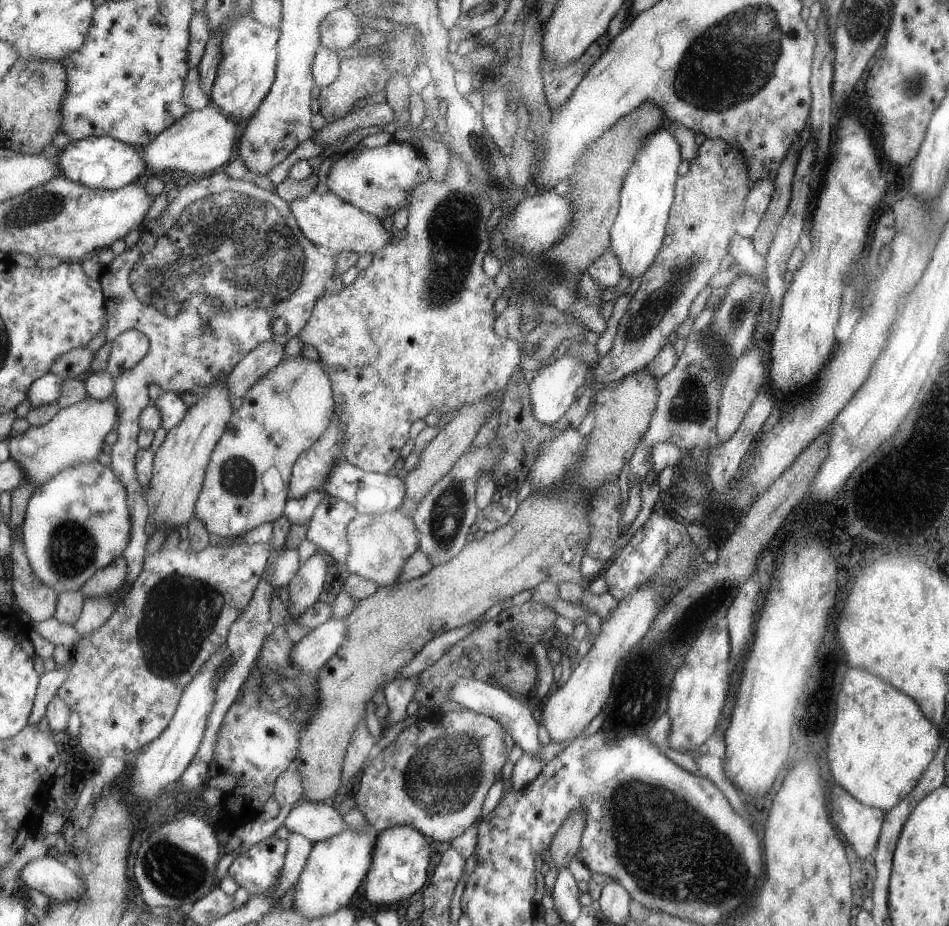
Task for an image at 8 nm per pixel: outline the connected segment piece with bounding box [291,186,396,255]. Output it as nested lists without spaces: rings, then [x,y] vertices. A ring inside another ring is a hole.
[[[317,187],[307,198],[292,202],[292,209],[298,225],[306,237],[319,246],[330,247],[335,253],[350,251],[359,255],[370,252],[373,255],[385,248],[394,238],[395,231],[383,226],[383,221],[374,214],[347,203],[340,196],[325,187]]]

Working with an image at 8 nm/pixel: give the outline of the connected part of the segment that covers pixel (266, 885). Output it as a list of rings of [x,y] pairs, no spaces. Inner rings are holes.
[[[273,835],[265,837],[244,855],[233,860],[229,867],[229,876],[237,882],[239,887],[248,890],[250,896],[266,893],[269,888],[275,886],[276,880],[282,875],[289,847],[290,844],[286,840],[280,840]]]

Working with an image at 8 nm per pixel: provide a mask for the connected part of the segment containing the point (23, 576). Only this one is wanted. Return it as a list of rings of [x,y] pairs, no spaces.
[[[11,532],[13,596],[31,621],[46,621],[55,617],[59,594],[52,586],[45,584],[36,576],[23,539],[15,539],[14,536]]]

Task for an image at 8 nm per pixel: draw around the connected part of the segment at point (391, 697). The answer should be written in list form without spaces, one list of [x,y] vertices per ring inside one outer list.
[[[418,676],[406,679],[395,679],[390,682],[383,692],[385,693],[384,702],[389,706],[388,721],[398,724],[407,715],[409,702],[416,698],[417,690],[420,687]]]

